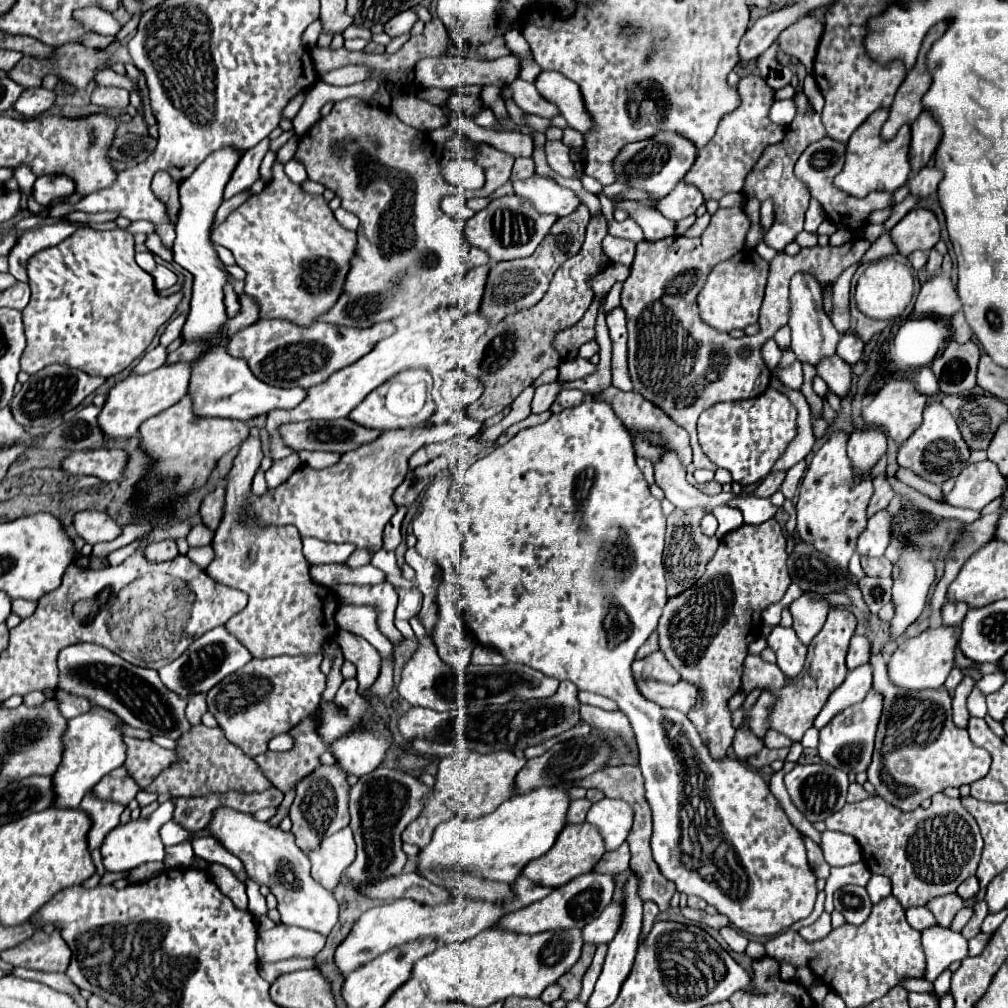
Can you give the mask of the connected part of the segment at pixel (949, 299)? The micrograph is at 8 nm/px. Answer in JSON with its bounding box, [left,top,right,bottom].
[913,274,961,320]

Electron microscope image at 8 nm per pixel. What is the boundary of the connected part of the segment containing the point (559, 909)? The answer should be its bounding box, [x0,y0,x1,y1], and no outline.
[493,872,615,934]

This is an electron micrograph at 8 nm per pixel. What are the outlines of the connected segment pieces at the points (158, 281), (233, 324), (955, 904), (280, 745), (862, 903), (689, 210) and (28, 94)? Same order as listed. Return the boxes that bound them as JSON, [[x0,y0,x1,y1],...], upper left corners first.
[[151,264,179,290],[225,294,259,336],[925,892,981,928],[271,734,293,752],[835,884,871,924],[657,178,703,220],[15,86,57,118]]

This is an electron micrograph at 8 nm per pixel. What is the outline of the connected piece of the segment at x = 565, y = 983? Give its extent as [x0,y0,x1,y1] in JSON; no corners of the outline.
[557,944,597,1000]

